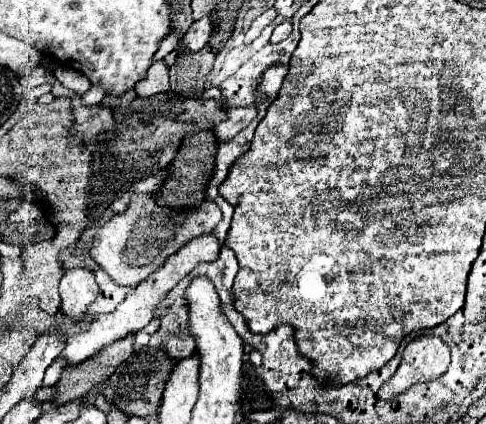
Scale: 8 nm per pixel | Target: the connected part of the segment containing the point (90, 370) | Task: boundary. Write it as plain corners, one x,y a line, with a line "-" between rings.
130,332
124,340
116,340
116,344
110,344
108,348
96,352
96,356
90,356
88,360
76,366
68,366
56,384
56,394
50,406
58,406
82,398
94,386
108,380
114,374
116,366
120,366
132,354
134,336
136,334

